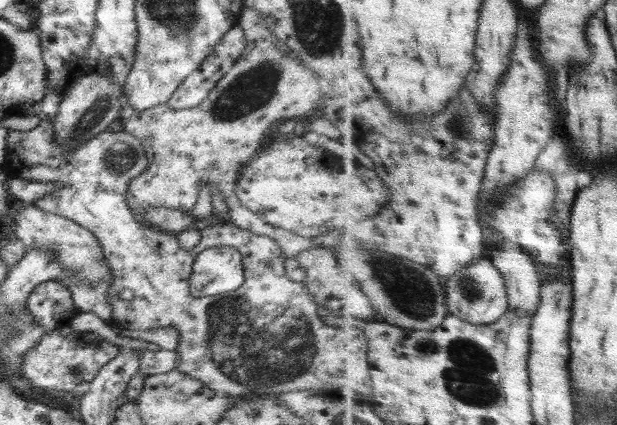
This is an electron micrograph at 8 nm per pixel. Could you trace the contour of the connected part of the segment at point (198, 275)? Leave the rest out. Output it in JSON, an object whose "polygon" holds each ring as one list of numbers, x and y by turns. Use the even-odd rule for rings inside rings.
{"polygon":[[227,246,201,251,195,258,188,280,189,292,198,299,224,295,244,283,241,253]]}

